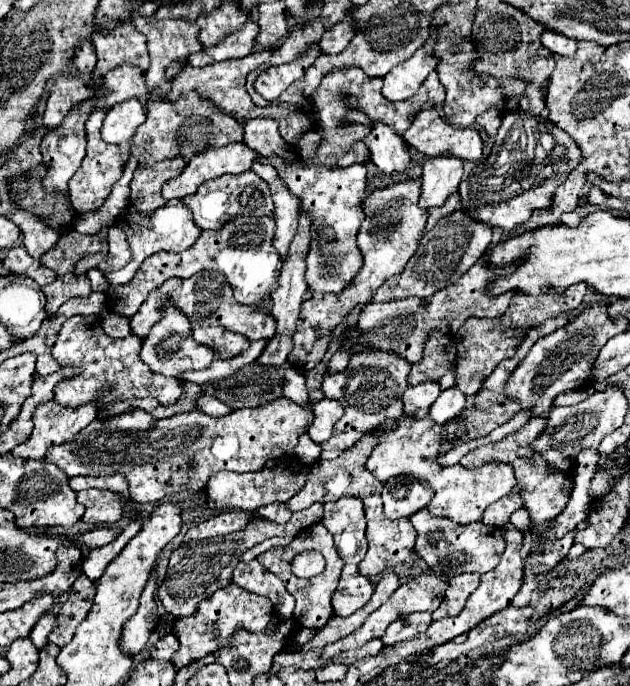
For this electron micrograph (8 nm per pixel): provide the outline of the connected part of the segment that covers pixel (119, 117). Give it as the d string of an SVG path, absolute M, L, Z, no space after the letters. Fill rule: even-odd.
M127 99L123 103L117 103L111 111L107 111L101 137L105 143L127 143L133 139L137 127L145 121L145 107L139 103L139 99Z

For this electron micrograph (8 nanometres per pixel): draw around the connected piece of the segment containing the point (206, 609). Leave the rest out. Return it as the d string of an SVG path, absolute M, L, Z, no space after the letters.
M235 583L215 591L213 597L199 603L197 611L191 617L175 619L171 625L173 635L179 639L179 651L173 655L173 665L181 669L183 665L189 665L195 659L201 659L203 655L209 655L217 651L221 645L227 643L227 639L233 635L237 627L245 627L247 631L265 631L269 627L269 621L273 619L273 603L267 597L249 593Z

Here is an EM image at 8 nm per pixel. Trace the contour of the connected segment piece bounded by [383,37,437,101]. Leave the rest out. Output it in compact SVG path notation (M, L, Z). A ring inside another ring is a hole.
M435 37L427 39L427 43L421 49L417 49L409 61L393 67L385 75L383 79L385 99L403 101L419 91L425 77L437 67L437 59L433 57L433 45L435 45Z

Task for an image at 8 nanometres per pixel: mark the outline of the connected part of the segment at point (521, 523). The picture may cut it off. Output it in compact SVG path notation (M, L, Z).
M525 509L515 511L515 513L511 515L511 523L513 523L519 531L527 531L527 529L533 527L533 523L531 523L531 519L529 519L529 513L527 513Z

